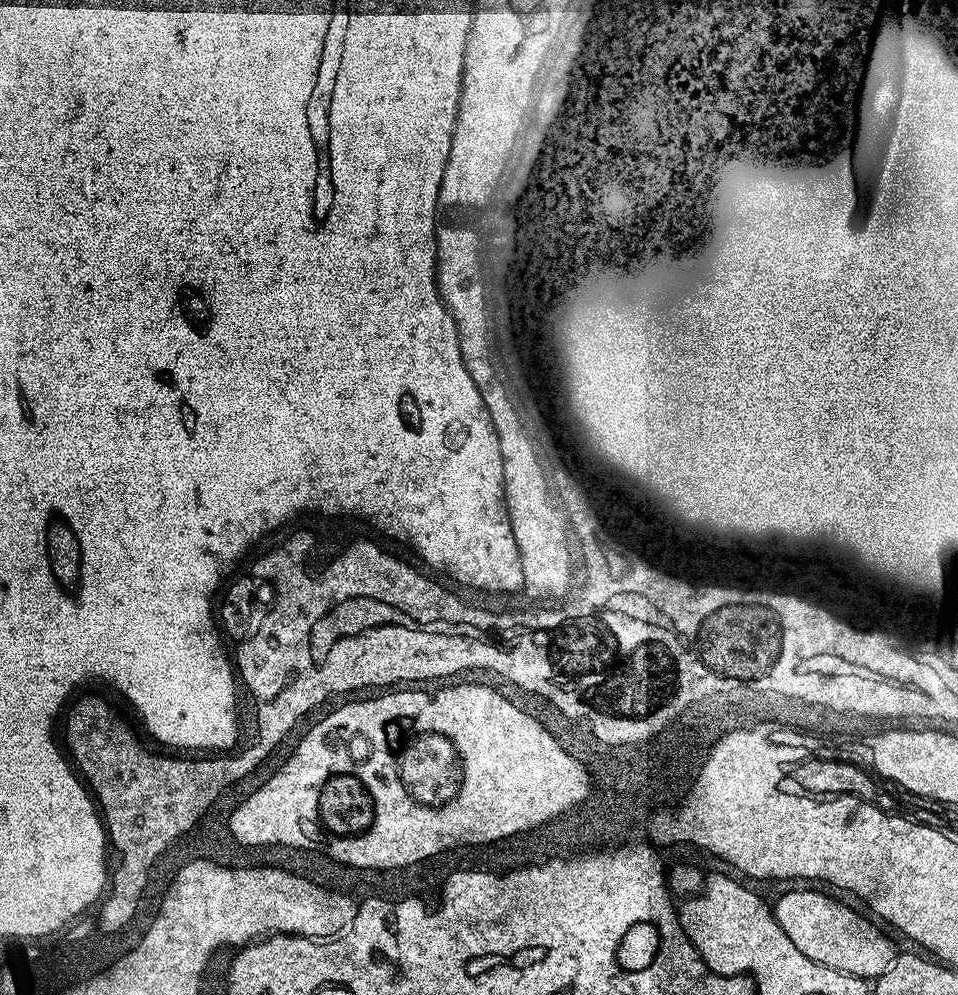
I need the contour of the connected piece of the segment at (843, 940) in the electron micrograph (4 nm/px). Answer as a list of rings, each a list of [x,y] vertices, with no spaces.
[[[804,888],[801,892],[788,892],[780,901],[775,901],[774,911],[778,926],[786,930],[786,938],[790,938],[806,958],[830,966],[845,977],[886,974],[896,962],[898,948],[893,937],[871,919],[860,920],[863,912],[851,908],[843,899],[835,900],[824,892]]]

